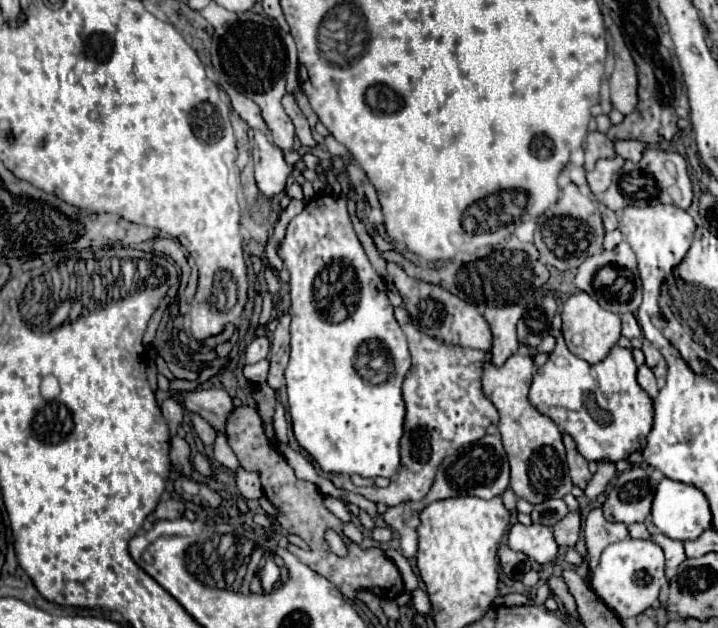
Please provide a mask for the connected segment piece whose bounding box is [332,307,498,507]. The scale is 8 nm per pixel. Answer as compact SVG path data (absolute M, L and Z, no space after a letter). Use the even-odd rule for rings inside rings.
M403 307L394 309L394 316L404 331L412 355L412 367L404 379L402 395L406 401L406 423L400 443L402 467L400 473L392 477L386 489L380 487L356 487L350 475L336 475L332 483L338 489L360 493L374 503L384 503L386 507L400 505L404 501L420 501L432 487L438 465L444 457L456 453L456 449L478 441L486 435L490 423L498 423L498 411L492 401L482 393L482 371L488 363L484 351L444 345L424 333L420 333Z

